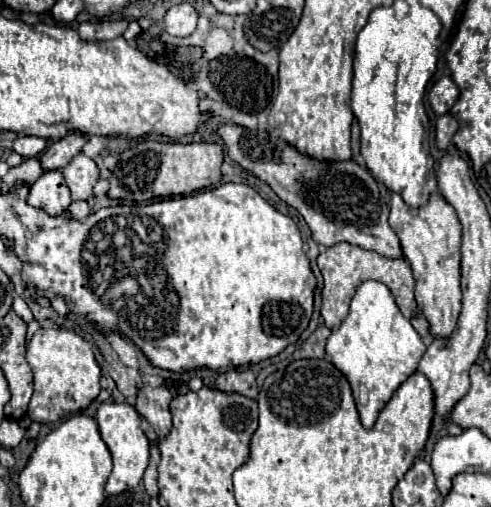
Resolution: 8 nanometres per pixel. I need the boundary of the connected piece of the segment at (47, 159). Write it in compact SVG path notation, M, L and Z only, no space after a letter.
M67 135L59 141L53 141L45 153L39 155L41 167L43 171L55 171L55 169L63 169L83 147L83 143L87 141L85 135Z

